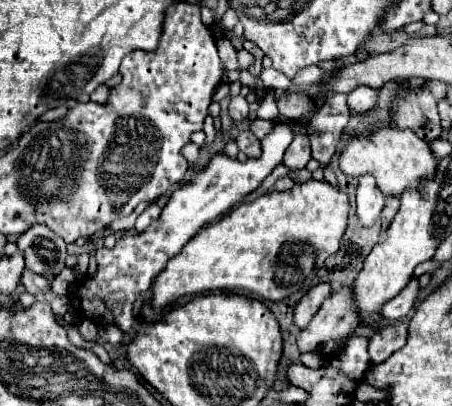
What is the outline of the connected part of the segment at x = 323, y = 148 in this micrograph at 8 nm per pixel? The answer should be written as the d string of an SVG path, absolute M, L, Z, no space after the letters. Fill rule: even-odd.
M332 94L308 122L306 132L312 144L312 158L318 160L320 166L326 166L334 156L348 120L350 110L346 106L344 94Z

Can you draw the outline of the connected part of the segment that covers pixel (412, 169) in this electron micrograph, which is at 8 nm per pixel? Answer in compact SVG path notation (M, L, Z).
M390 126L374 128L370 134L354 134L340 150L338 166L346 176L358 178L360 174L372 174L384 196L400 196L408 186L418 186L420 178L430 178L436 170L436 158L428 144L420 140L412 130L396 130Z

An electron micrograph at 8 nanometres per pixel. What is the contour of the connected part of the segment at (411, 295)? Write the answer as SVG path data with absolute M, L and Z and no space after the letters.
M412 280L410 286L406 286L396 298L384 302L380 314L384 314L384 318L388 318L388 320L398 320L398 318L406 316L412 310L416 294L418 294L418 280Z

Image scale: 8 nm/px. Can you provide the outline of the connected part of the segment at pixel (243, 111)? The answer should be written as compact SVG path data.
M240 94L232 96L228 112L230 112L234 122L246 122L248 120L248 102L246 102L246 98L240 96Z

